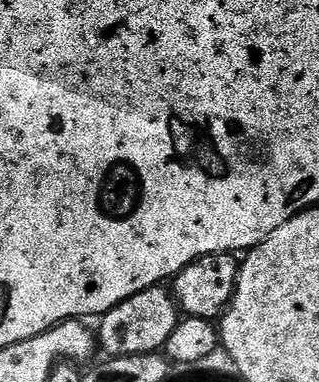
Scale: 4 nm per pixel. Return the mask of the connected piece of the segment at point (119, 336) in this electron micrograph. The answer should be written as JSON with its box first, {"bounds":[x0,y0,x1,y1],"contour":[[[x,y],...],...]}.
{"bounds":[97,287,180,359],"contour":[[[163,287],[146,289],[113,307],[98,322],[97,341],[108,358],[125,359],[129,355],[158,354],[166,346],[169,335],[179,326],[180,310]]]}

